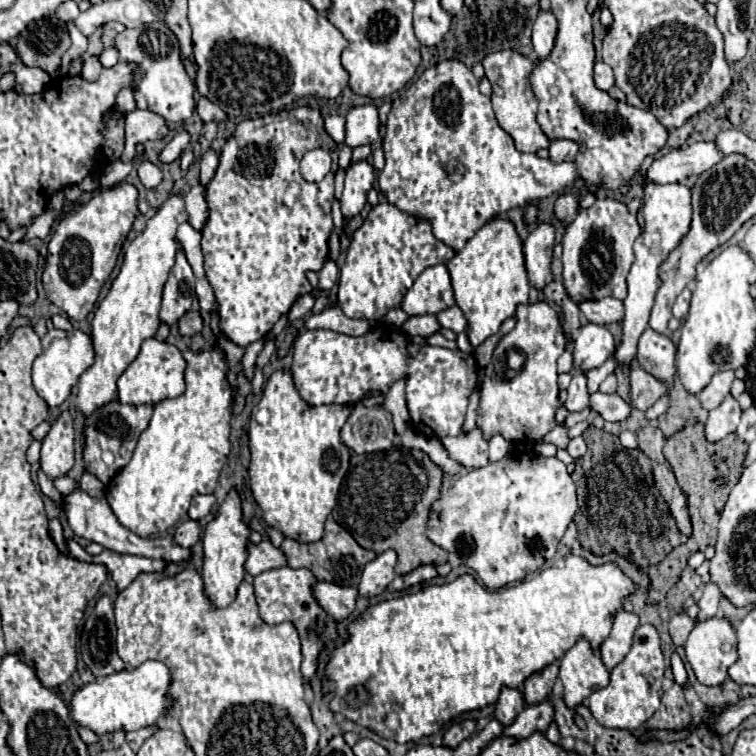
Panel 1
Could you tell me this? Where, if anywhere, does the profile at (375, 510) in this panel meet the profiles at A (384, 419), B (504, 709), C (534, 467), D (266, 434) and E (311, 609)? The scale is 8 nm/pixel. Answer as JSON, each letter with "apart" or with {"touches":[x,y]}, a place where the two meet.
{"A":{"touches":[372,452]},"B":"apart","C":{"touches":[426,527]},"D":{"touches":[341,483]},"E":"apart"}

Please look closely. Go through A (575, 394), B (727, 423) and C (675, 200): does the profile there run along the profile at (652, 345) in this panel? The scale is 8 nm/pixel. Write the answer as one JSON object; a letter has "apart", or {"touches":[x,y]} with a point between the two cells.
{"A":"apart","B":"apart","C":{"touches":[638,340]}}

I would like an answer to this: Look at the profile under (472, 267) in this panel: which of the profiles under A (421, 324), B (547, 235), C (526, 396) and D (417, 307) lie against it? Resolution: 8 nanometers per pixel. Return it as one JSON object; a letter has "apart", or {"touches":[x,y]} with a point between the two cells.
{"A":"apart","B":{"touches":[525,265]},"C":{"touches":[517,305]},"D":{"touches":[450,283]}}

